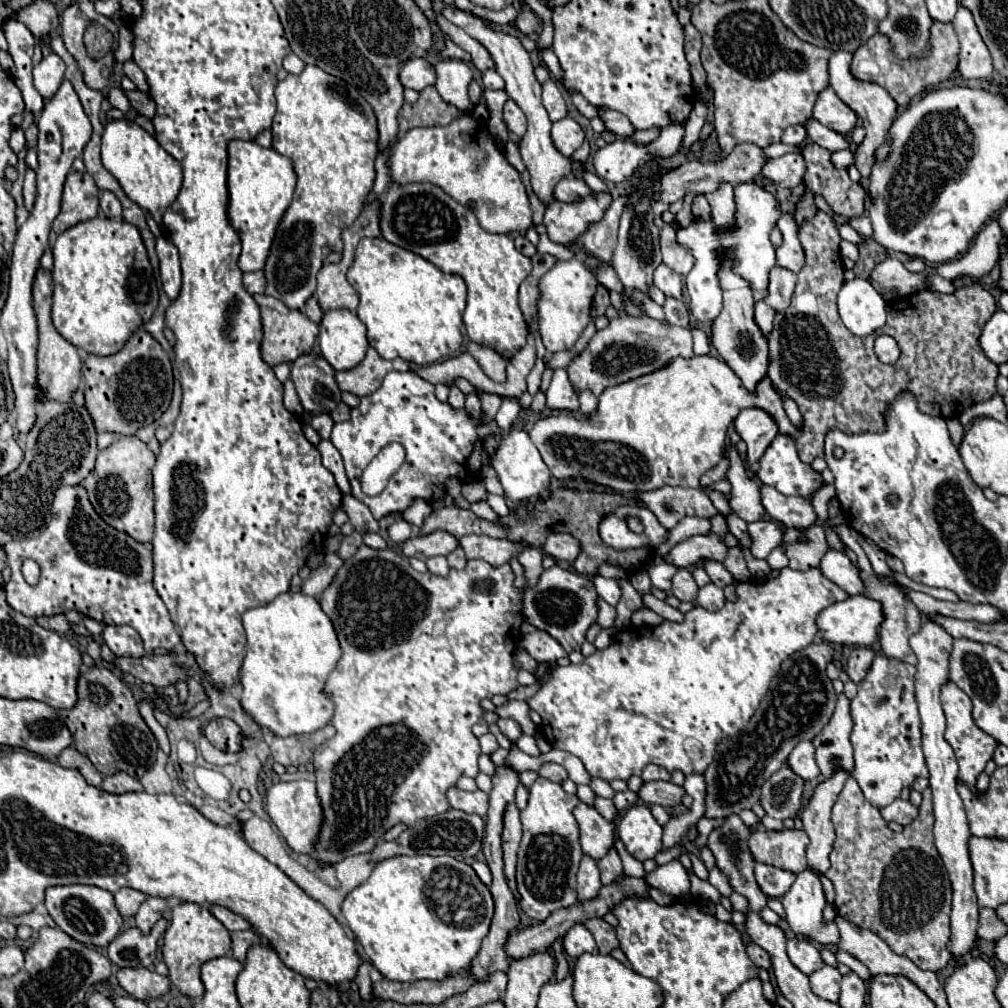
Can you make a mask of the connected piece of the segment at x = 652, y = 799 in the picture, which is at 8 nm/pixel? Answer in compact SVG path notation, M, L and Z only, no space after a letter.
M649 781L643 783L639 789L639 797L649 803L649 805L663 805L663 807L673 807L681 803L681 797L685 795L685 789L671 783L671 781Z

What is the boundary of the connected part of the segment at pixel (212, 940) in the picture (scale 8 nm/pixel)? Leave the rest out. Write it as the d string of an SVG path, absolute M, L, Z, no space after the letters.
M183 901L181 905L171 909L169 925L165 931L163 939L163 959L169 967L169 979L171 983L185 995L189 997L201 997L203 995L203 983L199 977L199 969L207 959L223 957L231 949L231 935L219 923L207 905L197 905L197 903L187 903Z

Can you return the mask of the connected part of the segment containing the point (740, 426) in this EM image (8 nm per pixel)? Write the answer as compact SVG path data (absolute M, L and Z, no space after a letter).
M747 407L737 415L735 429L741 435L741 439L747 443L746 466L757 474L759 459L763 457L771 441L777 437L779 427L767 411L759 407Z

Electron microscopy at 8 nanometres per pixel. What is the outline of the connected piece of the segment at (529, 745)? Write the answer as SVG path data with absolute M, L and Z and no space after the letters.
M523 735L523 737L517 741L517 747L519 747L521 751L525 751L527 755L531 755L531 757L539 757L539 755L541 755L541 751L539 751L539 747L537 747L537 743L535 743L535 737Z

